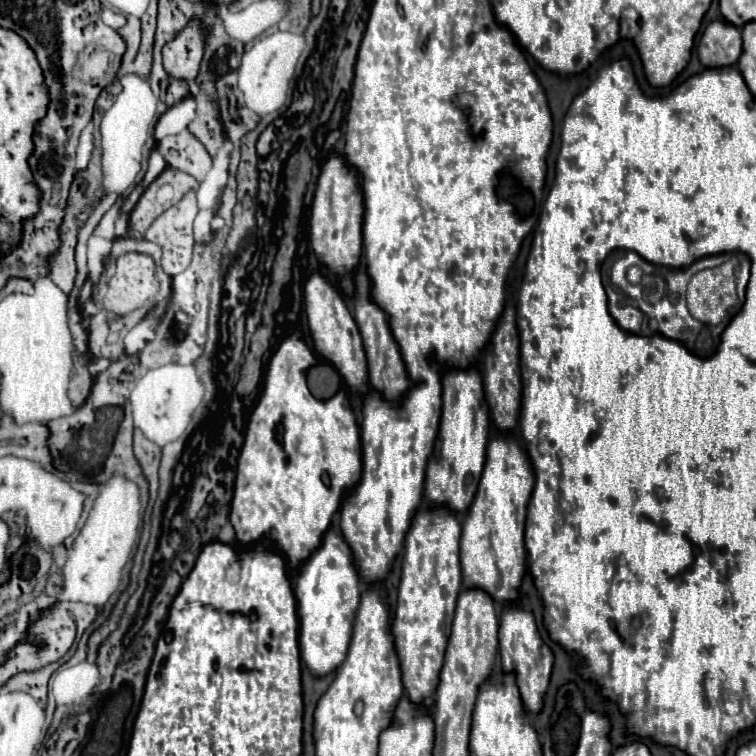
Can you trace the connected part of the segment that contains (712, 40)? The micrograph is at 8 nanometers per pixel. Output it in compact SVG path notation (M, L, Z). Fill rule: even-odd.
M716 20L706 26L700 44L698 56L704 68L726 68L734 66L740 58L742 46L740 30L724 20Z

